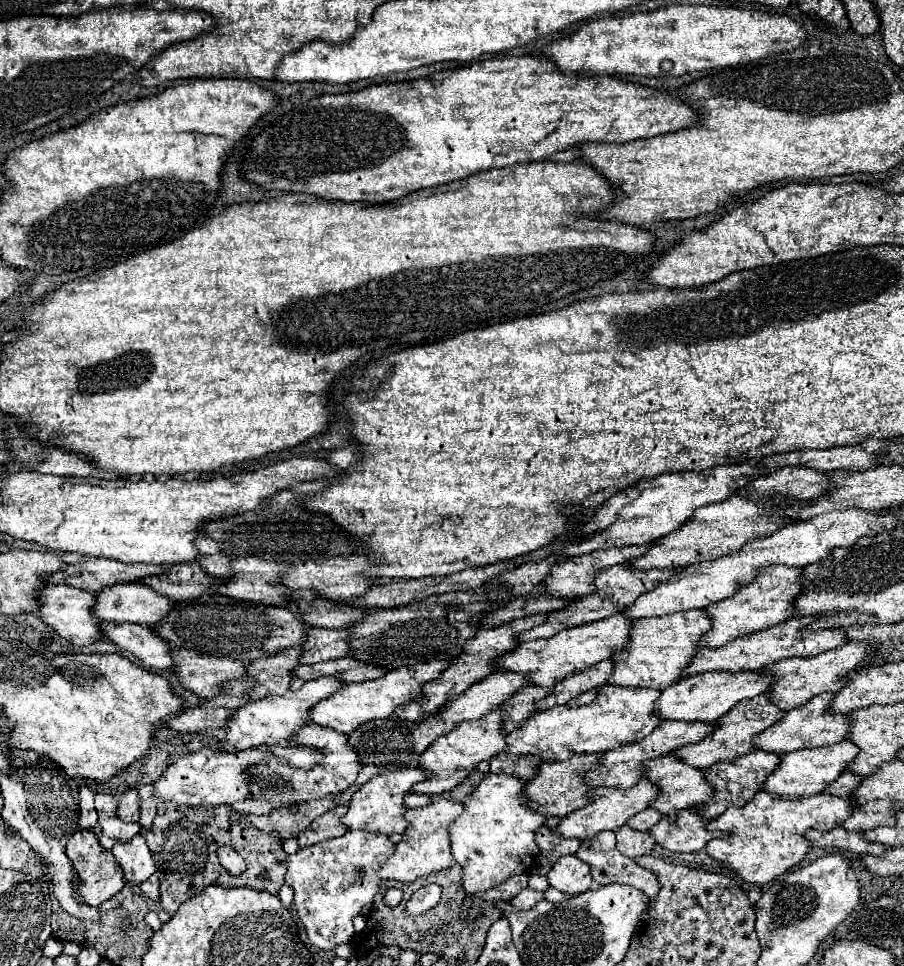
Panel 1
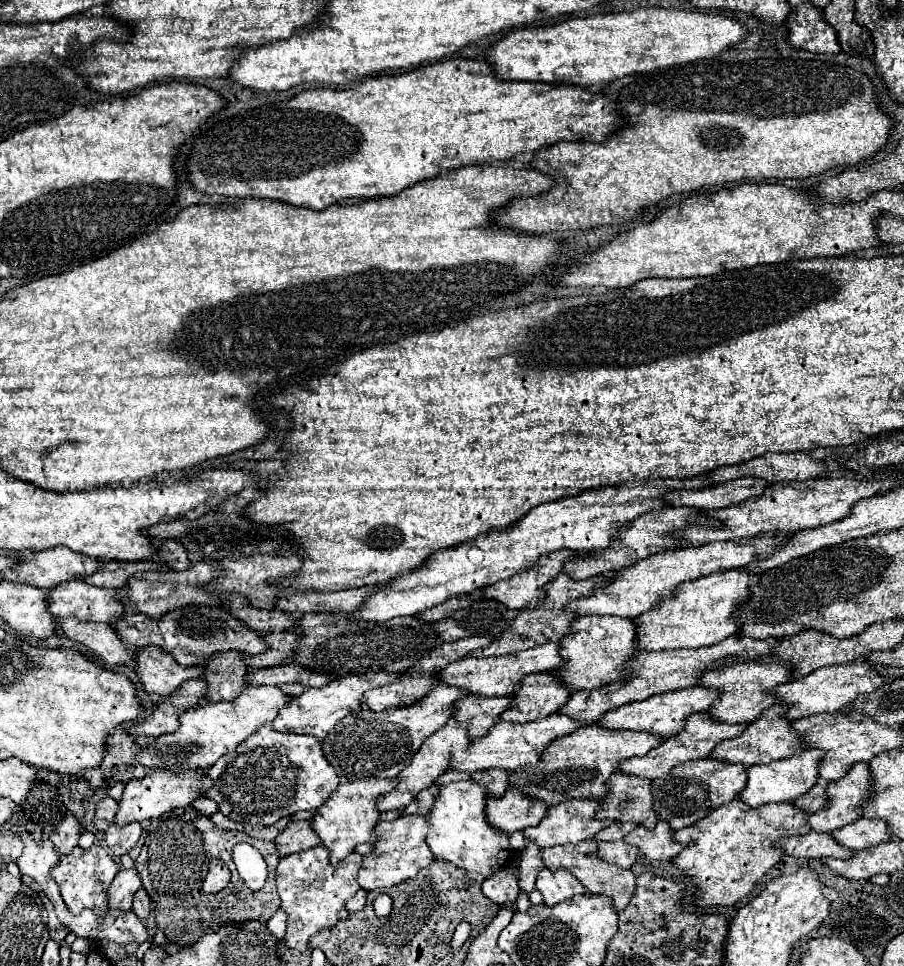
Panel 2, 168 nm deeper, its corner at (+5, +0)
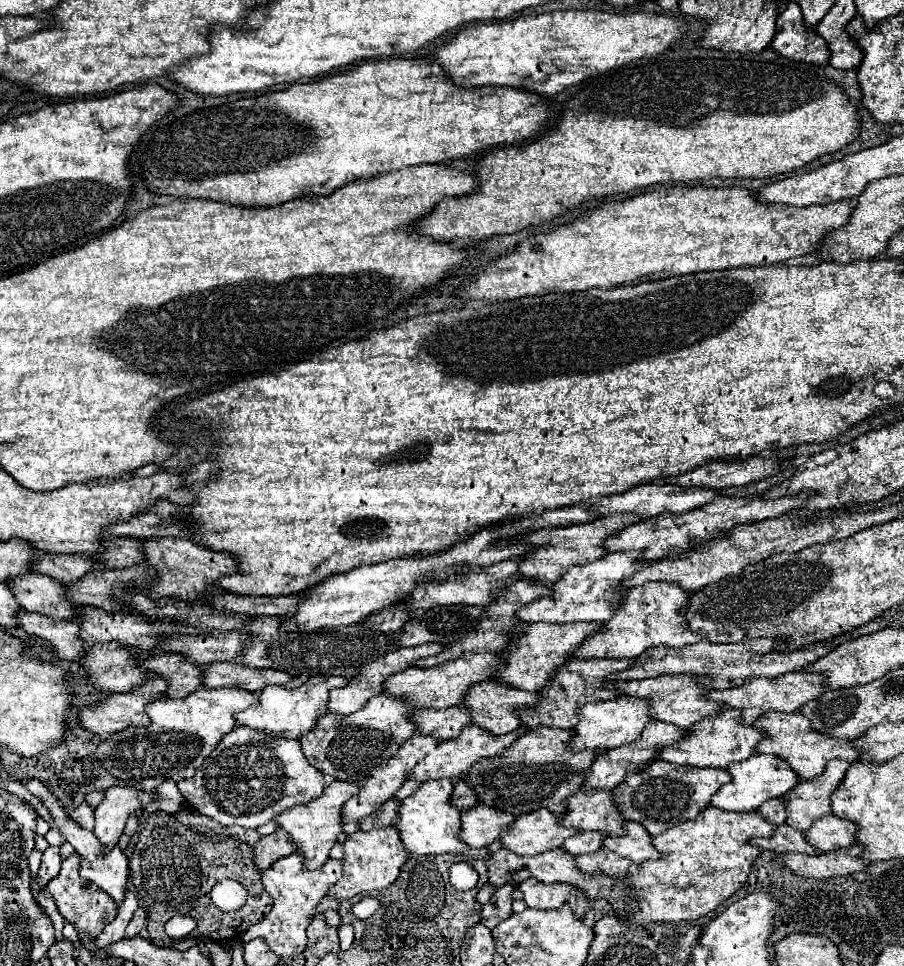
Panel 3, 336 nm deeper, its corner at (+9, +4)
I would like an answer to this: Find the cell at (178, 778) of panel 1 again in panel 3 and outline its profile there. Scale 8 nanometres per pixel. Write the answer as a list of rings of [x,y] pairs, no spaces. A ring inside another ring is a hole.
[[[111,787],[107,789],[103,801],[93,807],[95,815],[95,837],[105,849],[113,849],[125,829],[127,817],[135,811],[143,811],[145,805],[155,797],[155,793],[139,791],[133,787]]]

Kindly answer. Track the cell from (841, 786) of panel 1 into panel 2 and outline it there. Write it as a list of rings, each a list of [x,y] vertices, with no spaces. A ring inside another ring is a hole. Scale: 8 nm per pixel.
[[[819,779],[813,789],[809,789],[803,797],[799,797],[795,801],[795,805],[801,807],[801,809],[805,809],[805,811],[813,811],[813,813],[819,811],[819,809],[823,809],[825,803],[827,803],[827,795],[825,795],[827,793],[827,785],[829,785],[829,781]]]

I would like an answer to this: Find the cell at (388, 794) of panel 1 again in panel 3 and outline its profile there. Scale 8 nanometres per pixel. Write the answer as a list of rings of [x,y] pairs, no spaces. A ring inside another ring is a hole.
[[[335,779],[331,785],[325,787],[321,797],[317,797],[305,805],[295,805],[291,809],[285,809],[281,815],[273,817],[273,823],[277,825],[277,829],[283,829],[287,833],[289,841],[303,855],[305,869],[319,869],[329,859],[329,851],[335,845],[337,837],[341,835],[341,807],[355,793],[357,793],[355,783]]]

